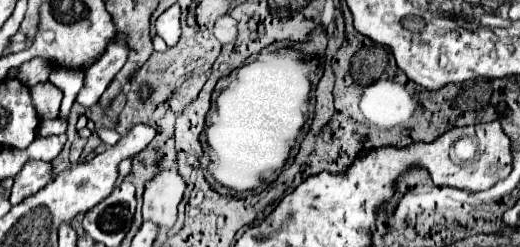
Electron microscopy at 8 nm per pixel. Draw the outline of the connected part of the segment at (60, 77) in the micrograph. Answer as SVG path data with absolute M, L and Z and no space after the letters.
M54 67L52 73L50 73L50 81L56 83L56 87L60 87L64 91L64 99L62 99L62 109L60 109L60 115L58 119L66 121L68 115L70 115L70 109L72 109L72 103L76 101L76 95L78 91L82 89L84 85L84 73L78 69L78 71L72 71L72 69L62 69L62 67Z

